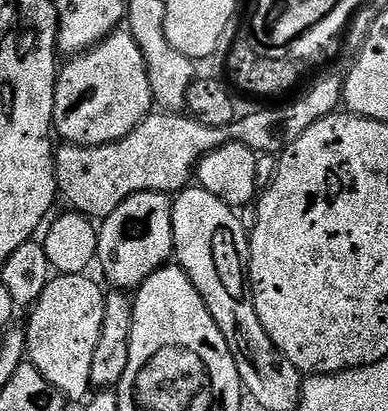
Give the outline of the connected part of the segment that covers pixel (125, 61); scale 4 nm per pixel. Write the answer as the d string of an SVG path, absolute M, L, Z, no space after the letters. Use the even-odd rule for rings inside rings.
M127 30L113 32L88 52L72 57L68 63L57 73L53 111L53 127L64 143L90 148L119 142L154 111L147 62L143 50Z

